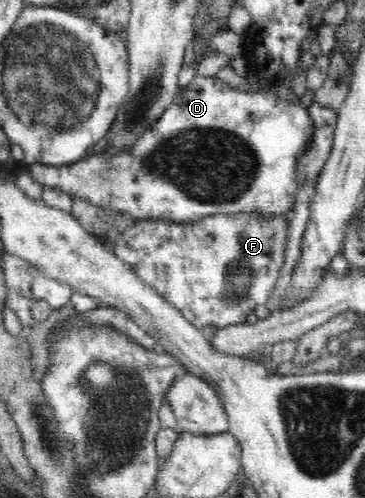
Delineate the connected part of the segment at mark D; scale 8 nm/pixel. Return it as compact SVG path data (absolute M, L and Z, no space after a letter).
M196 75L190 84L185 88L179 88L174 97L174 102L164 111L163 115L143 135L139 137L129 151L117 153L117 155L104 155L104 153L88 155L86 158L75 162L74 164L65 164L62 166L46 166L43 164L27 165L27 172L38 181L42 187L57 188L61 192L71 196L79 196L90 205L97 206L99 209L114 211L114 214L132 217L136 222L141 220L159 220L173 223L196 222L201 218L218 214L249 214L254 212L261 215L265 220L273 220L282 217L292 210L295 204L296 194L300 191L300 185L297 183L297 165L298 159L305 153L307 145L311 140L311 135L315 128L311 125L311 114L308 108L301 104L300 98L292 94L298 102L289 102L280 99L274 92L259 88L259 82L249 84L249 90L237 89L231 87L225 81L213 77Z

